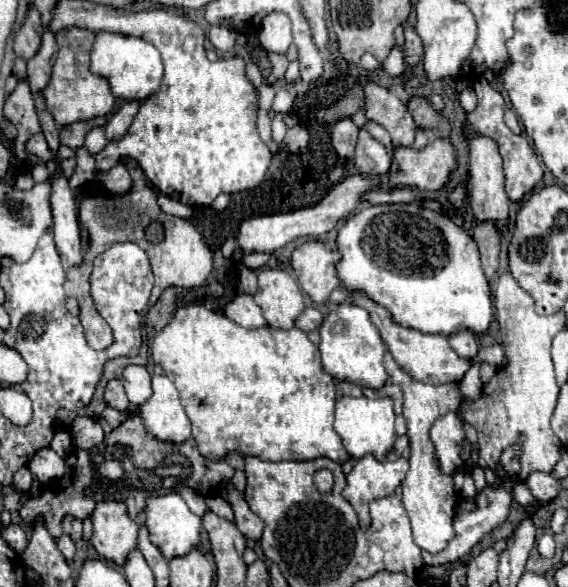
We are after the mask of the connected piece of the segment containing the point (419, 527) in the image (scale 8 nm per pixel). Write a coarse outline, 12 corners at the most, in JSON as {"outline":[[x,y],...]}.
{"outline":[[392,358],[404,392],[410,468],[402,482],[416,544],[436,554],[454,536],[458,496],[430,428],[458,408],[458,382],[418,382]]}

